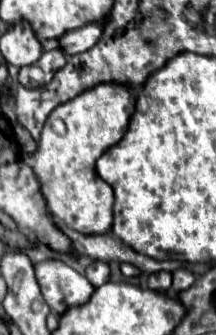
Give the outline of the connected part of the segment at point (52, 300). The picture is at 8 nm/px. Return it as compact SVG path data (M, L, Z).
M44 260L34 264L34 274L46 304L61 315L70 306L82 306L96 290L82 274L62 260Z

